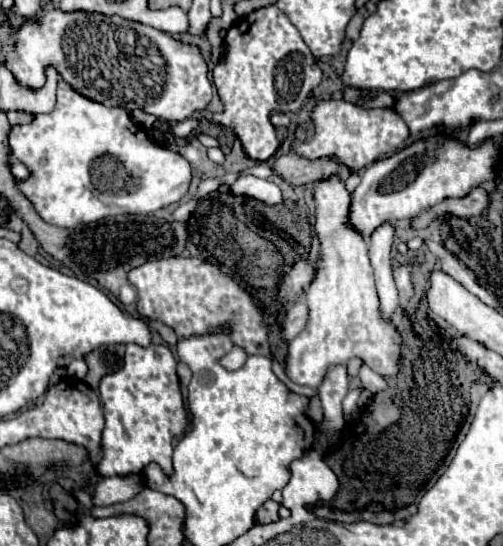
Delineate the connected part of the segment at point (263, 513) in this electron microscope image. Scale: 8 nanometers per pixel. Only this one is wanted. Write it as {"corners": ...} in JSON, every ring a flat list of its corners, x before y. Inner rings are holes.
{"corners":[[266,501,260,509,258,509,258,513,256,513,256,521,258,523,274,523,274,521,278,521,280,517,278,517,278,509,280,509,280,503,276,503,276,501]]}

